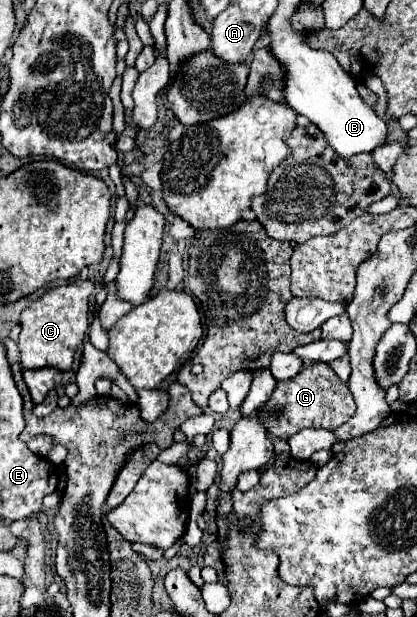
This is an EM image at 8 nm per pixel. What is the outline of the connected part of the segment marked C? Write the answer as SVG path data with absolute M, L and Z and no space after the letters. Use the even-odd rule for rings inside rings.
M76 278L74 282L66 286L48 290L44 296L40 296L38 300L30 302L30 306L24 308L20 316L22 334L18 340L20 358L22 358L24 368L36 370L36 368L50 366L60 372L66 372L72 368L74 354L82 346L84 336L90 328L88 302L90 302L90 294L94 292L94 288L96 286L92 280Z

